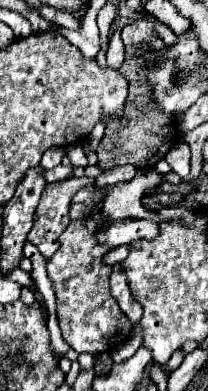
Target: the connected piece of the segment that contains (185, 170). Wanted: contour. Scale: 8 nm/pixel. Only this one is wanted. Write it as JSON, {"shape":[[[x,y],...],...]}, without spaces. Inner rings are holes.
{"shape":[[[179,142],[177,146],[173,146],[173,150],[169,152],[169,156],[165,156],[165,160],[171,164],[173,172],[179,174],[181,178],[185,178],[189,174],[191,152],[185,142]]]}

